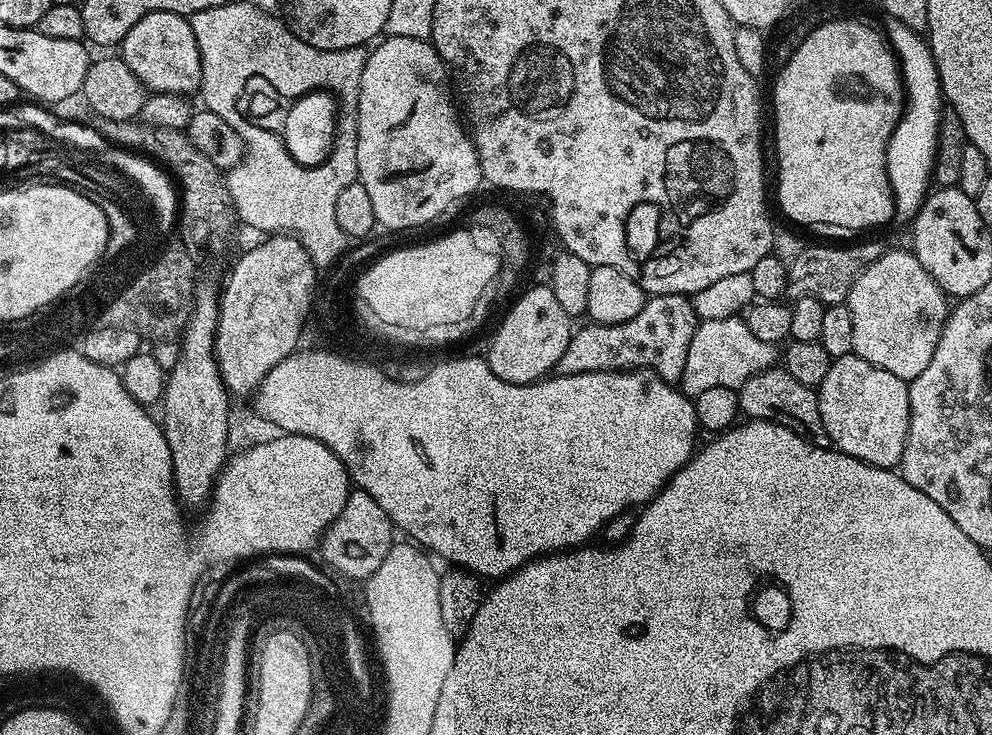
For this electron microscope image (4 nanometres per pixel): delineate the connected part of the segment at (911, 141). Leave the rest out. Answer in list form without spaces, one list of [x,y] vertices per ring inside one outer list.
[[[887,17],[883,21],[882,31],[892,46],[892,51],[896,54],[896,59],[900,62],[900,78],[904,81],[904,94],[906,103],[904,112],[900,115],[898,126],[888,143],[886,150],[886,170],[890,178],[892,187],[892,197],[894,198],[895,219],[911,222],[915,220],[920,212],[920,207],[930,195],[930,187],[933,183],[932,167],[936,157],[936,143],[938,142],[938,130],[940,129],[940,118],[946,108],[946,101],[943,92],[940,91],[940,79],[938,78],[938,66],[934,62],[934,54],[930,50],[927,39],[921,33],[910,30],[910,26],[902,26],[898,18]]]

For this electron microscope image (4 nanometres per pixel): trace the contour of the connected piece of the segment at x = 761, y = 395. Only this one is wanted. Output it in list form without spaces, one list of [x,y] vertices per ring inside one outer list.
[[[773,366],[764,372],[754,374],[738,389],[739,411],[753,420],[774,420],[792,428],[799,436],[806,436],[813,442],[825,439],[820,413],[820,398],[817,389],[802,386],[782,366]]]

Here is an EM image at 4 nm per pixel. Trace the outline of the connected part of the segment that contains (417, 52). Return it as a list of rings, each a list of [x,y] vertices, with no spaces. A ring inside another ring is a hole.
[[[385,35],[376,45],[376,49],[368,52],[358,90],[358,183],[366,186],[370,206],[374,206],[374,218],[381,229],[416,228],[438,219],[451,204],[458,203],[482,184],[480,158],[462,123],[450,87],[448,66],[431,43],[409,36]]]

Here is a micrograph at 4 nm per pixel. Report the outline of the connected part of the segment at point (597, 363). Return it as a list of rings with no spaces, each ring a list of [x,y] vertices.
[[[662,294],[648,296],[642,310],[630,318],[630,322],[621,324],[585,323],[585,328],[577,327],[566,346],[566,354],[557,362],[555,371],[561,376],[573,376],[583,372],[639,372],[647,370],[669,382],[679,381],[686,366],[687,351],[694,338],[698,317],[693,301],[682,294]]]

